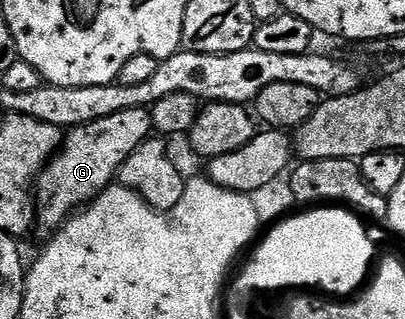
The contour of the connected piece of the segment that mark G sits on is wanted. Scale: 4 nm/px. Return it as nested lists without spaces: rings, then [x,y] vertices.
[[[148,108],[119,111],[119,115],[107,115],[107,119],[68,130],[63,144],[35,181],[35,197],[40,205],[36,220],[42,221],[49,231],[64,225],[70,214],[114,184],[118,169],[153,132],[153,118]]]

